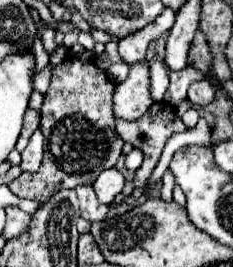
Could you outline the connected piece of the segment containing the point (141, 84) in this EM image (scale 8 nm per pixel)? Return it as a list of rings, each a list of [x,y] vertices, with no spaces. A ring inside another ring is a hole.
[[[139,62],[131,66],[127,80],[115,86],[113,114],[121,120],[139,120],[153,104],[149,96],[149,68]]]

